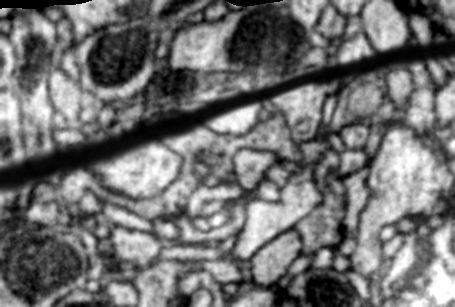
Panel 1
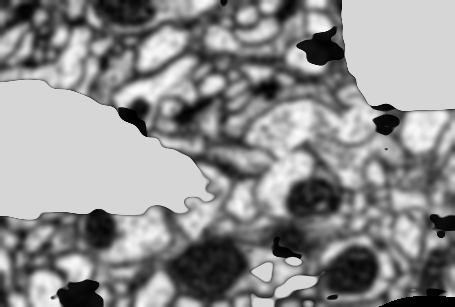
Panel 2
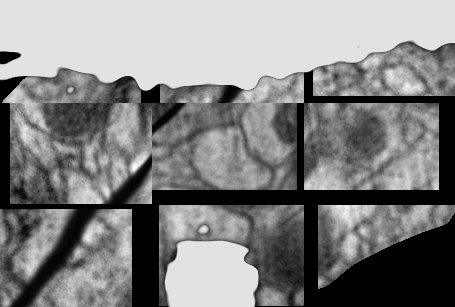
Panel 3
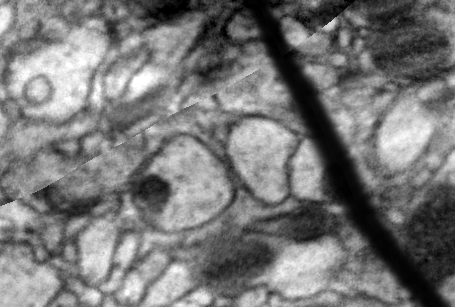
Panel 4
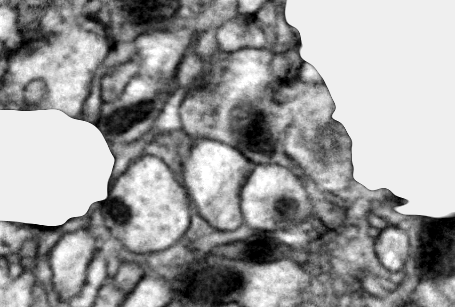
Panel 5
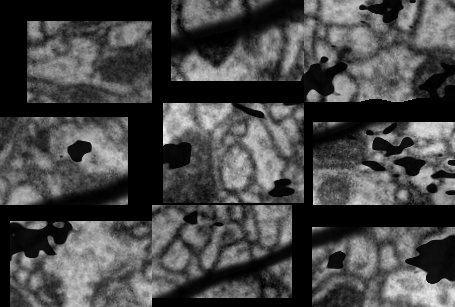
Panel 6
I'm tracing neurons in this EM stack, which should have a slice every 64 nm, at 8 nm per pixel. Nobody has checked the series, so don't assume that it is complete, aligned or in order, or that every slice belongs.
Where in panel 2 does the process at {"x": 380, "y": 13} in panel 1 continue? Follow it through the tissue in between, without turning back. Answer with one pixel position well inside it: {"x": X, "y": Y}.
{"x": 46, "y": 291}

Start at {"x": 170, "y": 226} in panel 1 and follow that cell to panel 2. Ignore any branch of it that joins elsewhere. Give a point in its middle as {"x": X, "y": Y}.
{"x": 282, "y": 79}

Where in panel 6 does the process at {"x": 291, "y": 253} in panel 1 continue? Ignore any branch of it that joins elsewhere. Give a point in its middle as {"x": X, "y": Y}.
{"x": 438, "y": 23}

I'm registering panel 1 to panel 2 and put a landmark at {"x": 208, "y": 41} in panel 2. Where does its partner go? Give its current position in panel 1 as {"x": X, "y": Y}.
{"x": 237, "y": 263}

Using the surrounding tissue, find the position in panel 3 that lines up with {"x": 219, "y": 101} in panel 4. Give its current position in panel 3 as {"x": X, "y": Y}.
{"x": 160, "y": 143}

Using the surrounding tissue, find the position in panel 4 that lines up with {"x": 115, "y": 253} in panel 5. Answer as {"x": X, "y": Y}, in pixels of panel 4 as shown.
{"x": 147, "y": 234}

